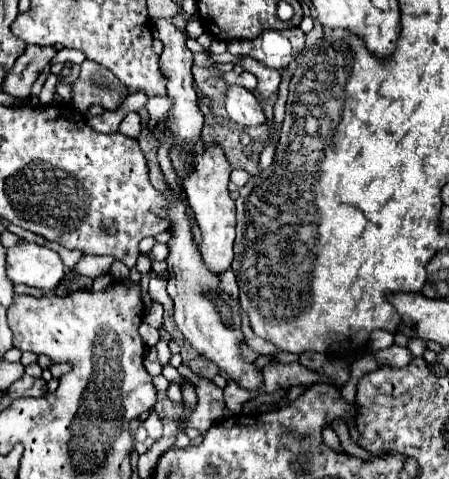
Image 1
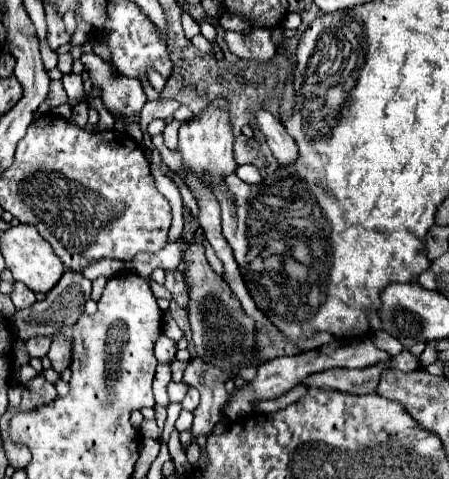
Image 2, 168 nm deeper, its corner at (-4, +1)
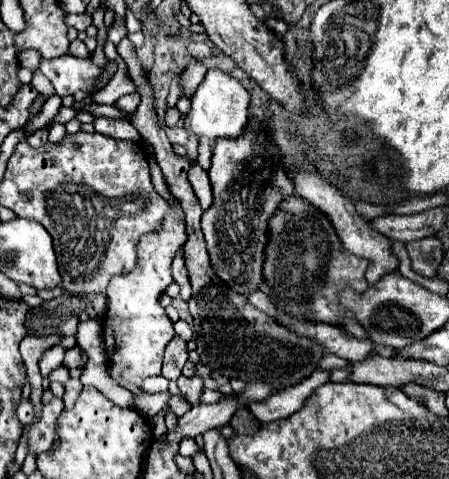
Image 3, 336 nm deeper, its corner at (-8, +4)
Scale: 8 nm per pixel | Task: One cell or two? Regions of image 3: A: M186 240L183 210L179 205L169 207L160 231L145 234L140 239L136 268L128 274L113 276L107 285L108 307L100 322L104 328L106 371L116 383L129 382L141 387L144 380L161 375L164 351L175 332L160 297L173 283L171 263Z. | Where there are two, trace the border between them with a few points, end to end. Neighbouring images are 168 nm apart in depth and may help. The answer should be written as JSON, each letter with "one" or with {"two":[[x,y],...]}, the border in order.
{"A":"one"}

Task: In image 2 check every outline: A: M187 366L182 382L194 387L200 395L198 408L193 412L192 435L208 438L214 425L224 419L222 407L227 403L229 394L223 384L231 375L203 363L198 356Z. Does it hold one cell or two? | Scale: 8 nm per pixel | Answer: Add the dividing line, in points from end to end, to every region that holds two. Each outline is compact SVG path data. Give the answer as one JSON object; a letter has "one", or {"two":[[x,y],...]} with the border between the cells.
{"A":"one"}

